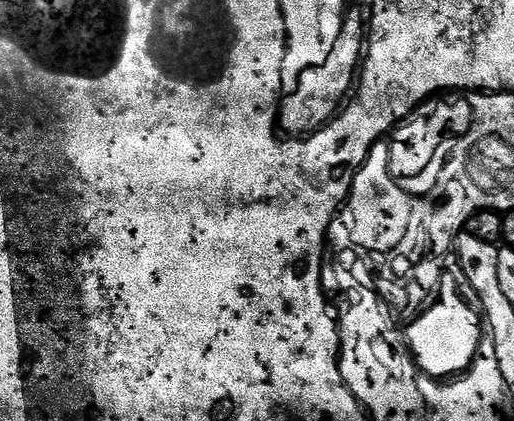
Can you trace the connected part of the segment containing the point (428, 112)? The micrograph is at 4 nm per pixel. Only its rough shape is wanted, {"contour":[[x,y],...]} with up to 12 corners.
{"contour":[[440,87],[403,114],[391,166],[421,170],[445,136],[471,126],[463,88]]}

